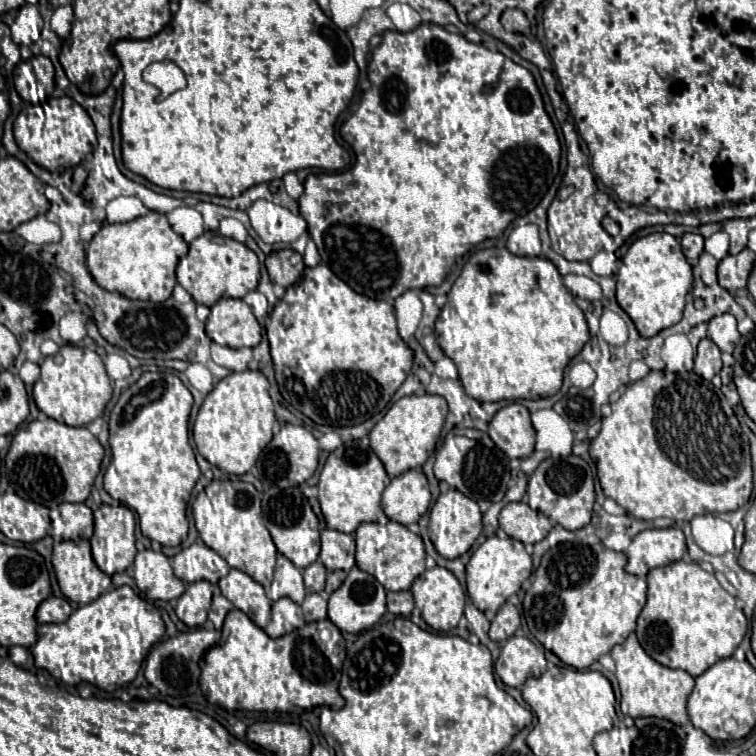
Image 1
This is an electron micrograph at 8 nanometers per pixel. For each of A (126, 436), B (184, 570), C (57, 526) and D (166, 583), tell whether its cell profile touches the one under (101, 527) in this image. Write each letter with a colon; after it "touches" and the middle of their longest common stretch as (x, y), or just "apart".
A: touches (127, 507)
B: apart
C: touches (93, 525)
D: touches (133, 558)

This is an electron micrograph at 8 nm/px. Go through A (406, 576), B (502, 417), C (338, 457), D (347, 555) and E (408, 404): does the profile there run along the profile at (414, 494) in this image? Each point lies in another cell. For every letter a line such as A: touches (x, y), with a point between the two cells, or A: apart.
A: touches (399, 523)
B: apart
C: touches (382, 493)
D: apart
E: touches (405, 471)

